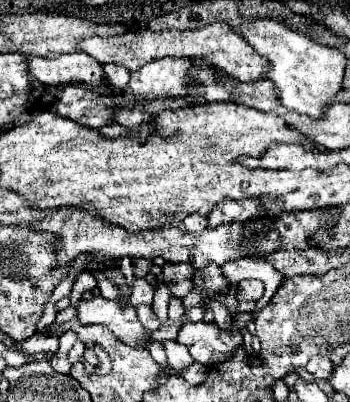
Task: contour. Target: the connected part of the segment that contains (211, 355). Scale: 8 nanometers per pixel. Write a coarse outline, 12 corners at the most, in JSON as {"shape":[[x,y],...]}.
{"shape":[[238,313],[232,331],[186,323],[178,343],[202,365],[224,363],[242,347],[252,319]]}

